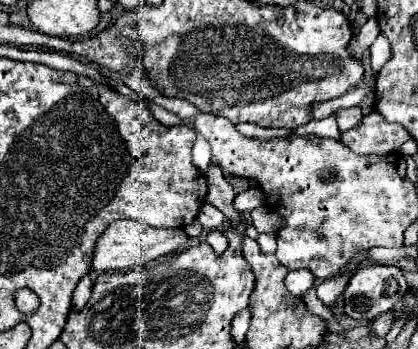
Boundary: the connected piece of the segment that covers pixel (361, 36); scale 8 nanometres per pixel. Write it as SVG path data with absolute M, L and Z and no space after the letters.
M371 16L371 18L367 18L367 22L357 30L355 38L351 40L351 52L353 52L357 58L363 58L363 50L369 48L377 36L379 36L377 18Z

